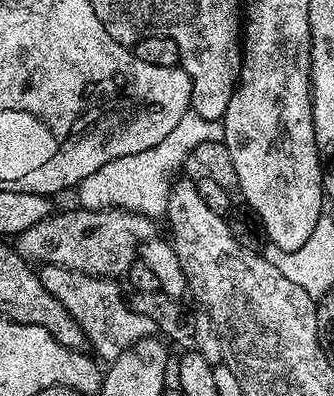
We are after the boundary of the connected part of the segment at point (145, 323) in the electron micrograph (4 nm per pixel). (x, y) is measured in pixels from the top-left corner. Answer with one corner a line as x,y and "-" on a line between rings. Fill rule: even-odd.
53,264
47,265
43,269
42,279
46,287
52,290
54,298
58,298
58,302
62,302
62,306
66,306
66,310
76,319
78,326
82,326
87,343
96,347
97,353
95,352
95,355
97,357
115,358
125,348
131,348
133,344
137,344
140,340
149,339
150,334
157,331
155,322
150,318
138,315
132,309
132,305
126,299
126,296
120,293
120,288
116,285
119,283
115,279
103,276
86,276
83,272
74,272
71,268
59,268

